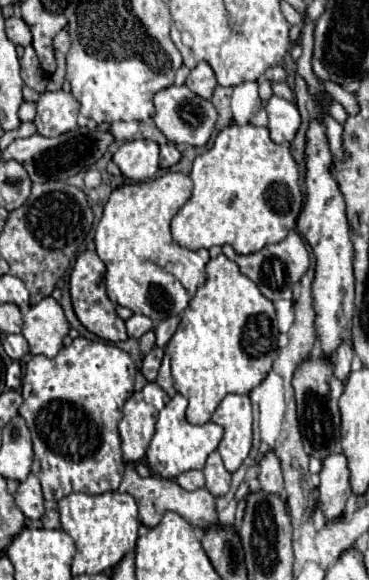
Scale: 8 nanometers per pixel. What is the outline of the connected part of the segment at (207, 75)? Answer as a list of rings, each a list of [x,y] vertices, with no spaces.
[[[200,61],[200,63],[196,65],[196,69],[192,69],[192,73],[188,75],[186,85],[188,85],[196,95],[200,95],[202,99],[210,99],[212,93],[214,93],[214,87],[216,87],[218,83],[216,83],[216,75],[214,75],[212,67],[210,67],[206,61]]]

